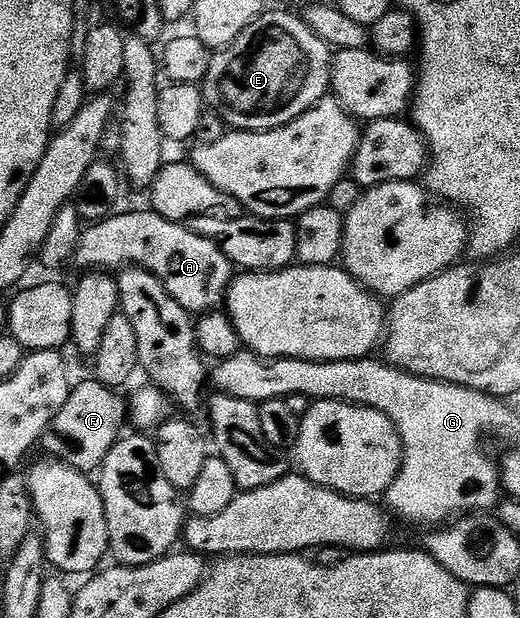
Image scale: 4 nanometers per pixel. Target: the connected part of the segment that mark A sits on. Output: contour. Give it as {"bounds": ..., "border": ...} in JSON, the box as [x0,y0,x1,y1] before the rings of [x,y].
{"bounds":[72,208,235,315],"border":[[[152,208],[137,209],[134,213],[118,212],[105,221],[90,224],[81,234],[81,242],[77,245],[77,253],[72,259],[74,266],[78,265],[81,271],[120,271],[126,267],[145,269],[191,315],[204,315],[218,307],[224,306],[225,295],[229,291],[229,285],[235,276],[235,267],[227,259],[227,255],[221,250],[220,244],[203,235],[195,235],[179,221],[168,221],[163,215],[154,213]]]}

